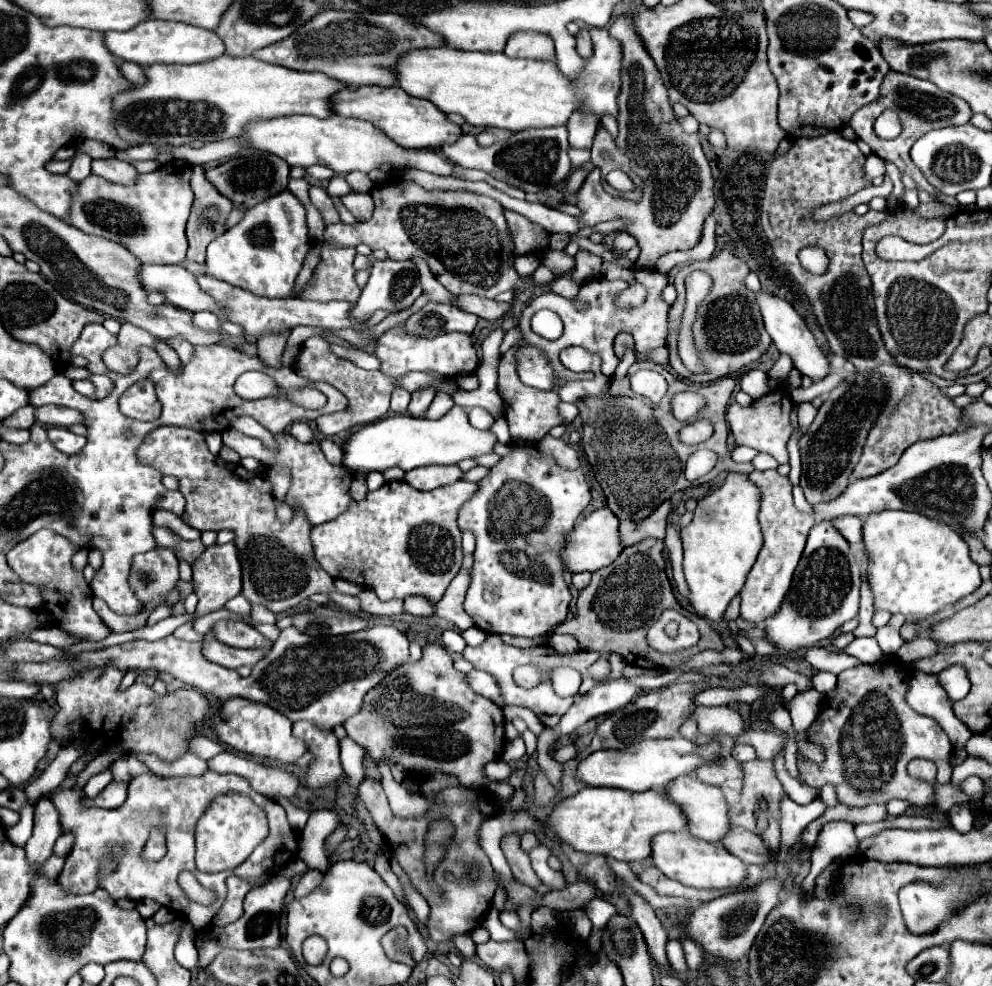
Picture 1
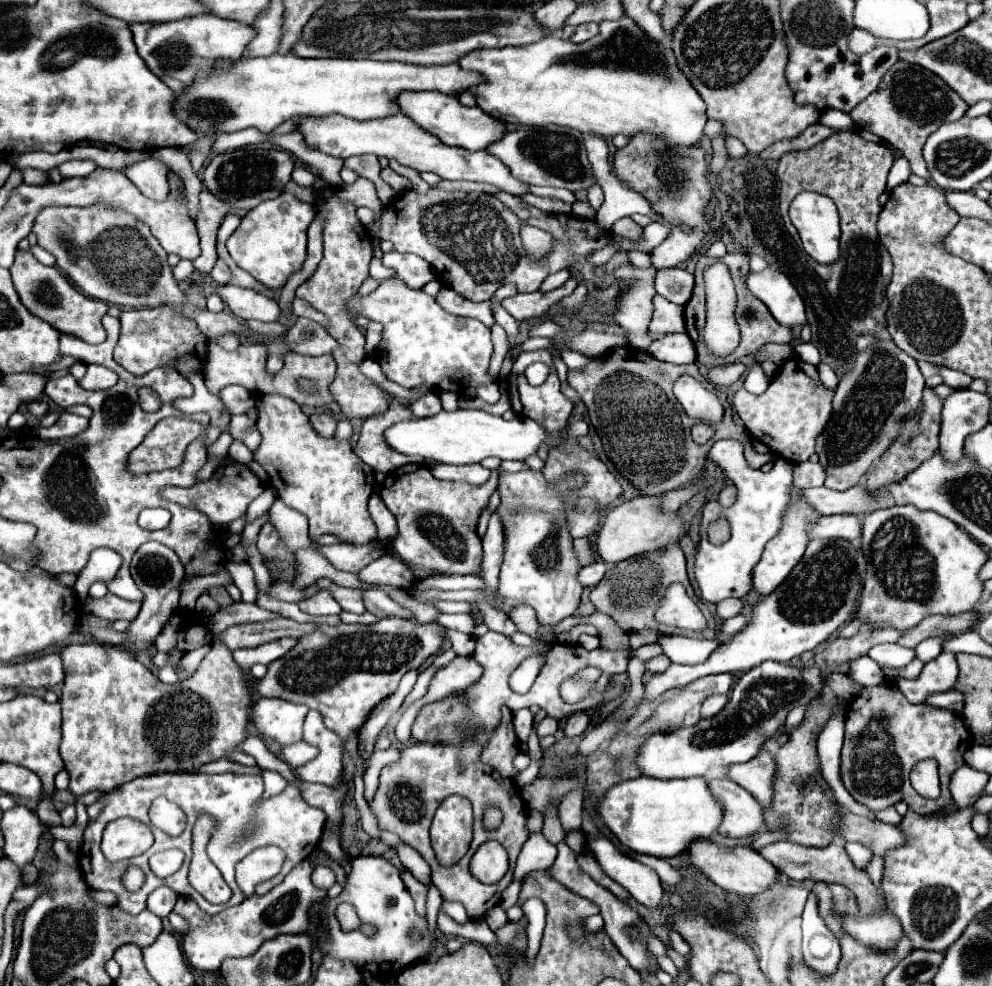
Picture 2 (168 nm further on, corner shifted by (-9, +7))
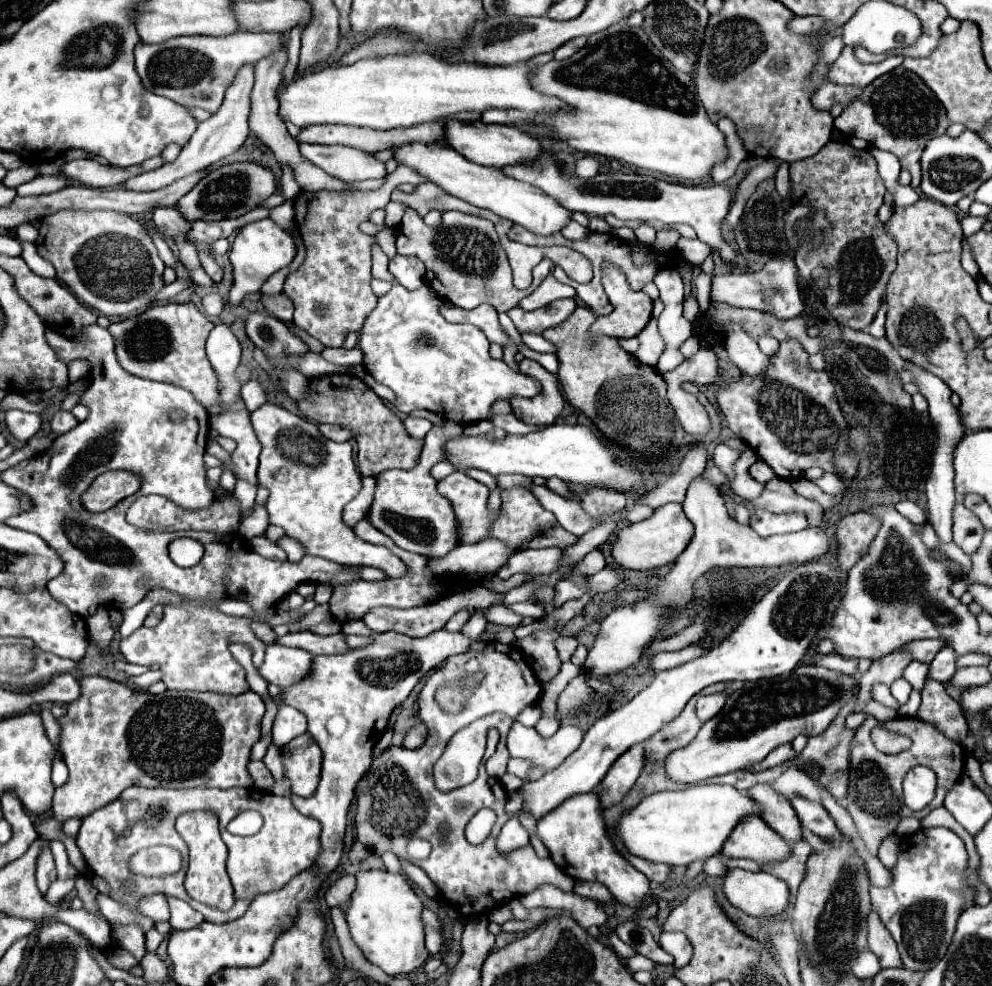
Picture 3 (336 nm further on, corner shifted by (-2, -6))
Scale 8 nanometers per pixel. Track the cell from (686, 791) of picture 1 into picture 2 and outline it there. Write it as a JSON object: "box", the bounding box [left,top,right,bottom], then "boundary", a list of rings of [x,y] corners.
{"box":[709,778,765,838],"boundary":[[[721,778],[709,780],[709,790],[713,790],[713,798],[717,798],[717,802],[723,806],[721,810],[725,810],[725,818],[717,828],[719,834],[743,838],[759,832],[765,826],[761,804],[745,788]]]}

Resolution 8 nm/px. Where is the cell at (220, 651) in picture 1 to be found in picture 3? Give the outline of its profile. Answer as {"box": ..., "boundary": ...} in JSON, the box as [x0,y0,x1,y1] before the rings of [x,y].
{"box":[260,645,314,687],"boundary":[[[268,645],[264,665],[260,667],[260,675],[278,687],[290,687],[302,679],[306,679],[312,671],[314,655],[302,649],[284,647],[284,645]]]}

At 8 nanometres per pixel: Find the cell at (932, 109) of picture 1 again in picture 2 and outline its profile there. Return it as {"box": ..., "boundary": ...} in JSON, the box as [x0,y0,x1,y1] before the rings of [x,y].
{"box":[849,62,969,180],"boundary":[[[897,62],[883,76],[879,88],[869,94],[861,104],[857,104],[849,114],[861,130],[877,134],[883,142],[895,146],[911,164],[911,172],[929,180],[929,170],[921,156],[921,148],[933,130],[945,122],[955,122],[969,110],[967,102],[951,90],[939,76],[933,72],[913,66],[907,62]]]}

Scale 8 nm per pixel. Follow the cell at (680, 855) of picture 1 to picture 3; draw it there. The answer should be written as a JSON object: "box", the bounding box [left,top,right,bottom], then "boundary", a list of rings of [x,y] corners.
{"box":[724,871,790,917],"boundary":[[[728,871],[724,879],[724,893],[732,905],[752,917],[782,915],[790,903],[788,885],[766,871]]]}

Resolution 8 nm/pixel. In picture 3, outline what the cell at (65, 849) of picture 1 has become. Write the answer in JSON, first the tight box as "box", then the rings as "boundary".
{"box":[227,810,263,836],"boundary":[[[248,810],[237,815],[227,826],[228,832],[234,835],[248,836],[257,833],[263,825],[258,812]]]}

